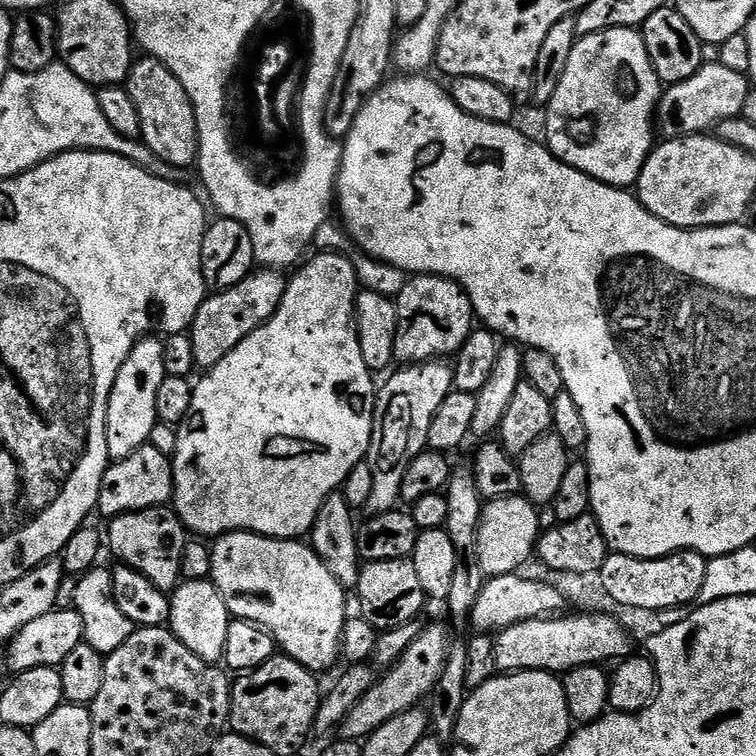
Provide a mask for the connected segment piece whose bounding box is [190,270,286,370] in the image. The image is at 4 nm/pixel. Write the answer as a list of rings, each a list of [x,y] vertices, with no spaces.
[[[253,270],[247,278],[238,282],[238,286],[230,286],[230,290],[225,292],[211,293],[204,299],[190,329],[197,369],[212,368],[222,358],[226,358],[226,354],[230,354],[230,350],[234,350],[238,342],[242,342],[253,330],[264,325],[278,310],[285,283],[285,277],[279,271]]]

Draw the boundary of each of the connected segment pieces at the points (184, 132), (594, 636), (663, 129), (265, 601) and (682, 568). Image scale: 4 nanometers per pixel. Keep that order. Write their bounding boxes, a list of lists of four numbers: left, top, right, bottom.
[[126,54,198,169],[494,611,633,674],[655,62,750,137],[211,532,346,674],[600,552,708,613]]

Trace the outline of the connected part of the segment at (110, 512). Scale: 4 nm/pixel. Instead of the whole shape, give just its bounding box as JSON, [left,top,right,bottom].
[96,443,175,518]

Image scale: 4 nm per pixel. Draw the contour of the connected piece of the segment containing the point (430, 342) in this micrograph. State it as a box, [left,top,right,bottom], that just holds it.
[394,275,474,365]

